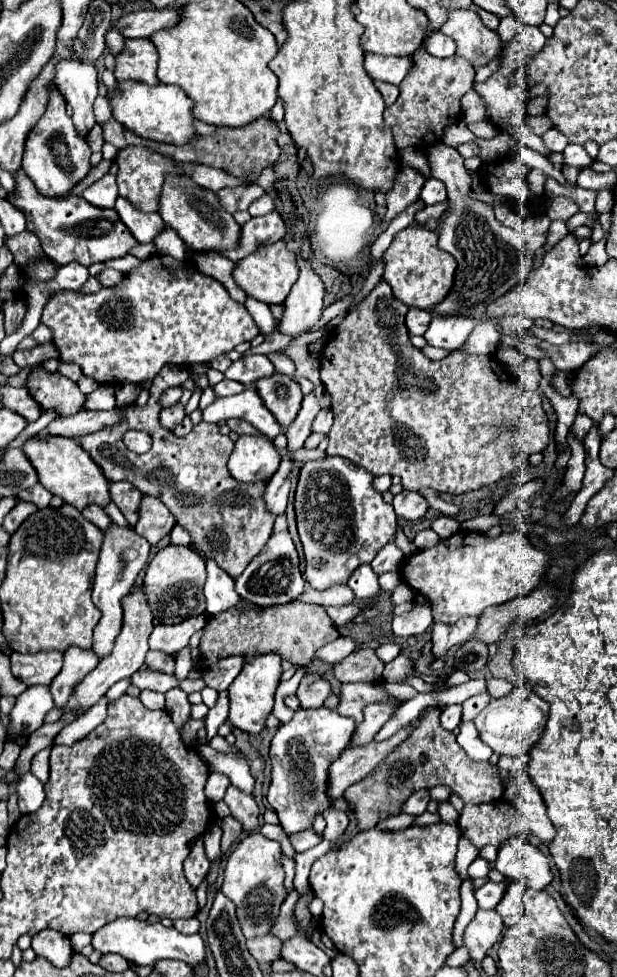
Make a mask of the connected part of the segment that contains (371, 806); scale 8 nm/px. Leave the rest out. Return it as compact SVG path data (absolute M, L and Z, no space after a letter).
M426 707L420 713L418 723L408 733L408 737L392 753L388 753L372 769L372 773L368 773L362 781L346 789L344 799L354 807L358 819L356 831L376 827L378 825L376 813L380 813L380 809L398 813L400 803L418 789L432 789L436 785L444 785L450 789L450 793L458 795L464 803L474 803L474 805L492 803L502 797L504 789L500 789L500 781L496 781L496 765L490 765L488 761L482 763L470 761L466 751L456 743L456 735L440 727L438 717L440 717L440 709Z

